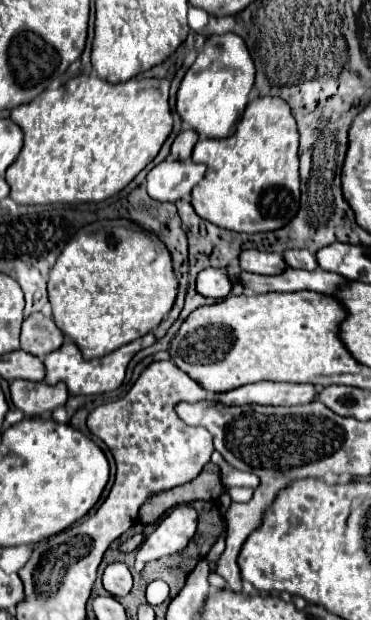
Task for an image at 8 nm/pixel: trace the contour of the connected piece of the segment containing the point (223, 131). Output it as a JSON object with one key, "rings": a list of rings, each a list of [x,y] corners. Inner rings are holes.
{"rings":[[[234,33],[212,35],[204,43],[204,51],[196,57],[194,65],[184,75],[176,109],[184,127],[194,129],[202,139],[222,139],[234,133],[238,119],[242,117],[250,91],[254,87],[254,61],[242,41]]]}

